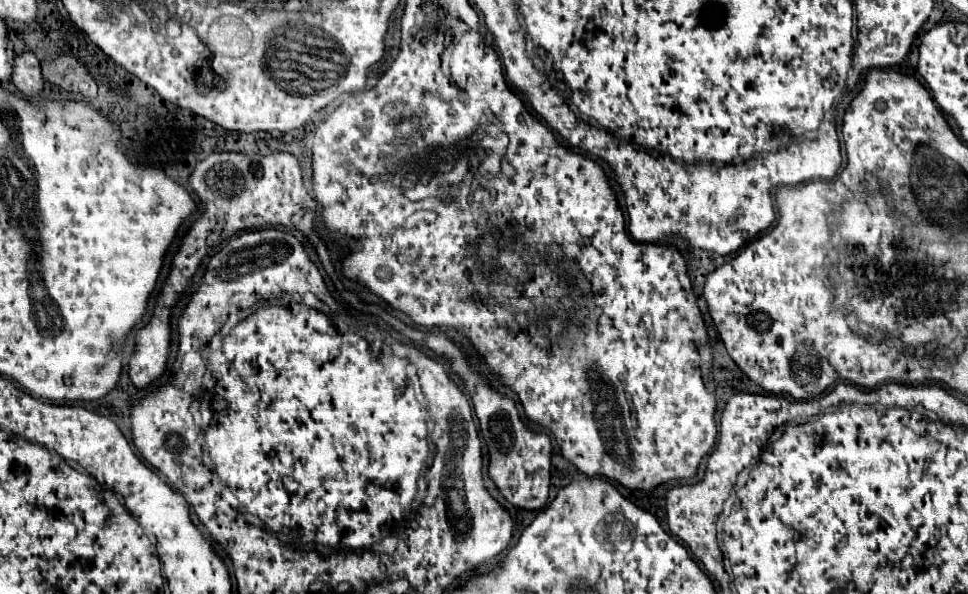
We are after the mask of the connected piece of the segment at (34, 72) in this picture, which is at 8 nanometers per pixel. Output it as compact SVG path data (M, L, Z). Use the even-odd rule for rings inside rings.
M19 53L15 55L13 61L13 85L19 89L19 93L23 97L39 97L41 89L43 89L43 75L41 75L41 67L39 67L39 59L31 53Z

